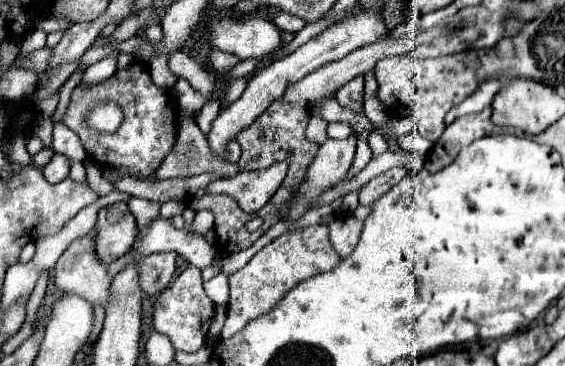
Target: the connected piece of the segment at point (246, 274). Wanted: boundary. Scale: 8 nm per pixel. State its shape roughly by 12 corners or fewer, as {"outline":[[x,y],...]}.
{"outline":[[326,225],[280,235],[228,275],[230,339],[340,263]]}

